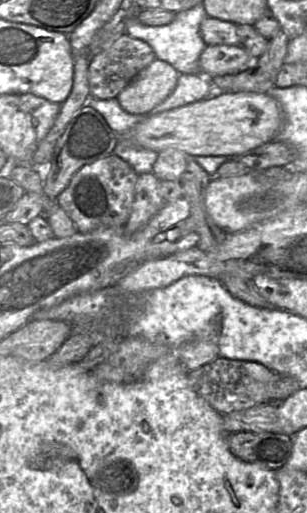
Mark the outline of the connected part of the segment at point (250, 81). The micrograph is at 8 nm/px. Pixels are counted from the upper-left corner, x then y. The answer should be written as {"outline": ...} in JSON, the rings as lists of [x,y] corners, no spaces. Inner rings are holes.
{"outline":[[[280,31],[269,39],[266,51],[254,59],[250,68],[232,75],[211,78],[211,84],[224,93],[268,93],[276,87],[278,73],[284,64],[289,37]]]}

